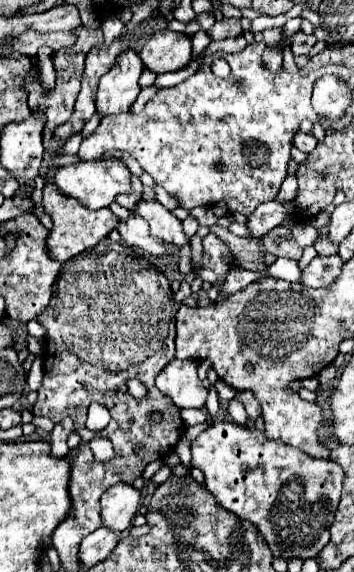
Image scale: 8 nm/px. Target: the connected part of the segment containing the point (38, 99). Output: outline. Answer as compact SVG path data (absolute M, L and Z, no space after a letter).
M80 25L76 29L76 35L78 35L78 41L74 43L72 51L66 51L66 53L54 53L54 67L56 67L56 87L50 91L50 93L44 93L42 87L40 87L40 81L38 81L38 71L36 67L32 69L32 73L26 77L26 83L24 83L24 89L28 91L28 105L36 111L36 113L42 113L46 115L46 127L44 127L44 149L48 153L58 153L62 149L62 141L56 141L54 139L54 129L62 123L68 121L68 117L72 115L74 111L74 101L76 101L76 95L80 91L80 81L82 81L82 73L84 73L84 59L88 55L88 51L92 47L100 47L104 43L104 37L102 37L102 31L90 31L86 29L84 25Z

